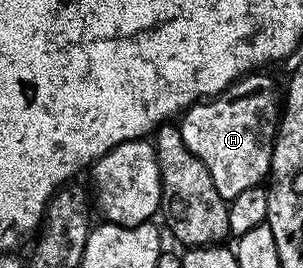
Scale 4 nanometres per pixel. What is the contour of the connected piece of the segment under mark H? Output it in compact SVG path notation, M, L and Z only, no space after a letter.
M264 74L235 80L225 92L193 104L178 120L182 142L210 170L218 194L229 202L242 190L263 185L272 170L272 148L282 115L282 88L270 77L260 75Z

